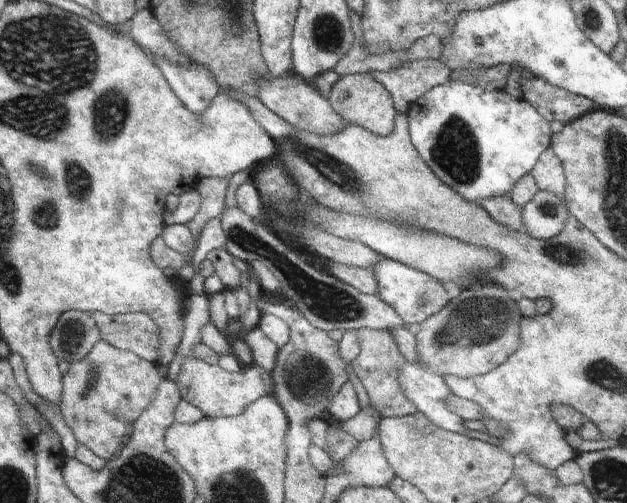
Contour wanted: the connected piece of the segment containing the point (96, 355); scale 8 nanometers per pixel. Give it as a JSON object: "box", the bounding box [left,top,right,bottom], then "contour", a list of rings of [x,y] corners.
{"box":[59,341,165,461],"contour":[[[99,341],[87,356],[70,362],[62,378],[59,409],[78,444],[87,446],[95,456],[109,461],[129,436],[127,428],[133,426],[143,410],[153,402],[161,380],[165,379],[156,364]]]}

